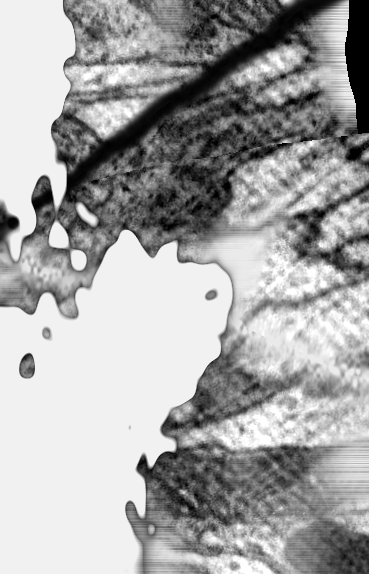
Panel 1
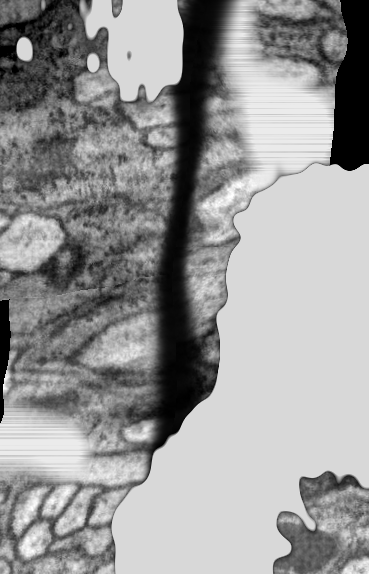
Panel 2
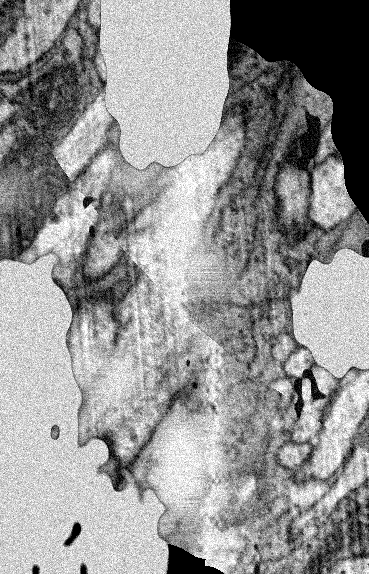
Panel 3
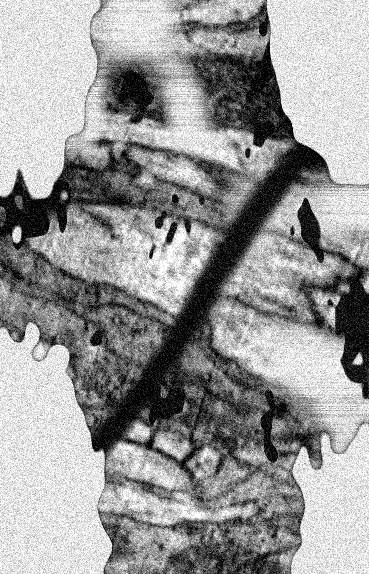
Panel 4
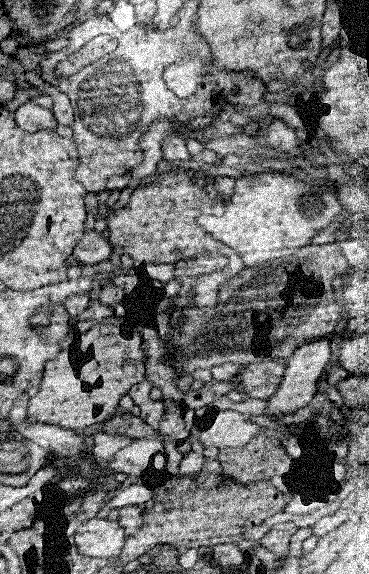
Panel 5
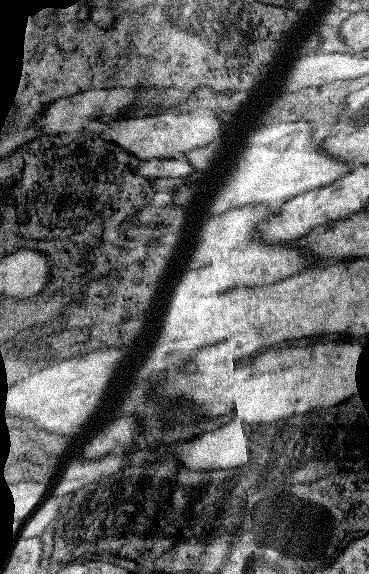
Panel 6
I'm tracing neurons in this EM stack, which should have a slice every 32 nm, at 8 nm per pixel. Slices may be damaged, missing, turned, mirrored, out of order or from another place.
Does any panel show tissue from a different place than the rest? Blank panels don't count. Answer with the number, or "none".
5

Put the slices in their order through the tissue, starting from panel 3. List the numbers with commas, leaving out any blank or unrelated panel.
3, 2, 4, 1, 6

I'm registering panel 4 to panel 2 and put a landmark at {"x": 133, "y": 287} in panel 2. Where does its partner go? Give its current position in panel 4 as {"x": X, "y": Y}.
{"x": 93, "y": 309}

